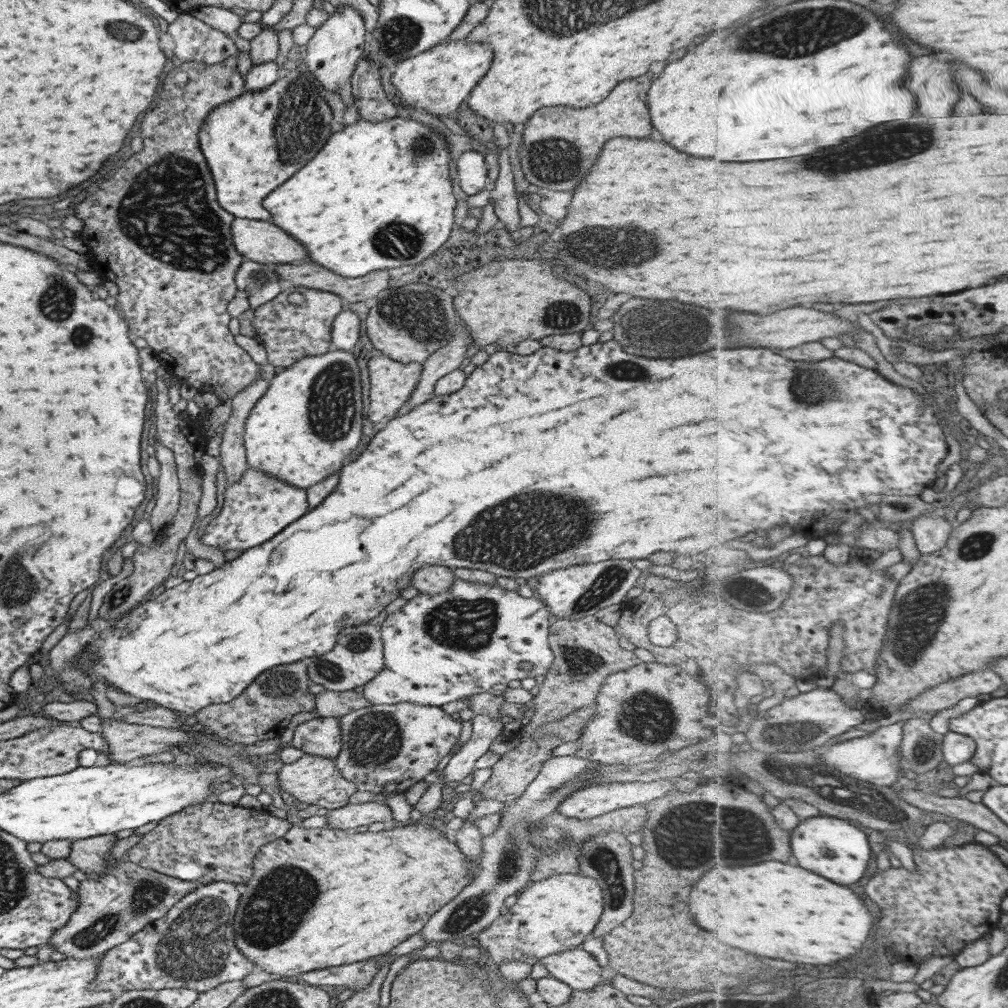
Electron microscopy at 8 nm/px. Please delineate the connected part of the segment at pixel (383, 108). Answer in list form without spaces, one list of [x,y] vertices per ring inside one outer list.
[[[362,55],[350,76],[353,104],[358,116],[369,122],[383,122],[397,114],[395,106],[387,99],[379,85],[379,66]]]

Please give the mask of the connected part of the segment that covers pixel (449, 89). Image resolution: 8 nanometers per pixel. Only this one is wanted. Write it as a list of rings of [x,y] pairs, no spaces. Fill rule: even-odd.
[[[464,39],[448,40],[396,63],[390,76],[403,106],[425,110],[439,119],[449,121],[455,109],[487,72],[491,62],[491,46],[481,43],[469,43]]]

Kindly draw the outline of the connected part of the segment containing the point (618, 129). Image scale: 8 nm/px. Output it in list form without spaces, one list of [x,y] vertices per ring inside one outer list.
[[[625,80],[625,82],[619,82],[595,106],[577,108],[577,110],[553,106],[553,108],[541,108],[533,112],[523,123],[520,147],[517,151],[520,169],[529,183],[544,192],[569,190],[579,180],[583,180],[583,176],[595,162],[601,146],[609,138],[615,138],[615,136],[643,138],[649,132],[651,132],[651,124],[647,116],[647,106],[639,98],[637,82]]]

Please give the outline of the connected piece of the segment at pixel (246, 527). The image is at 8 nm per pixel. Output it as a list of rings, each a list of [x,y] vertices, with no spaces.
[[[246,468],[242,477],[224,490],[221,509],[205,526],[199,542],[206,546],[218,546],[223,552],[252,549],[276,536],[308,510],[305,489],[291,486],[262,470]]]

